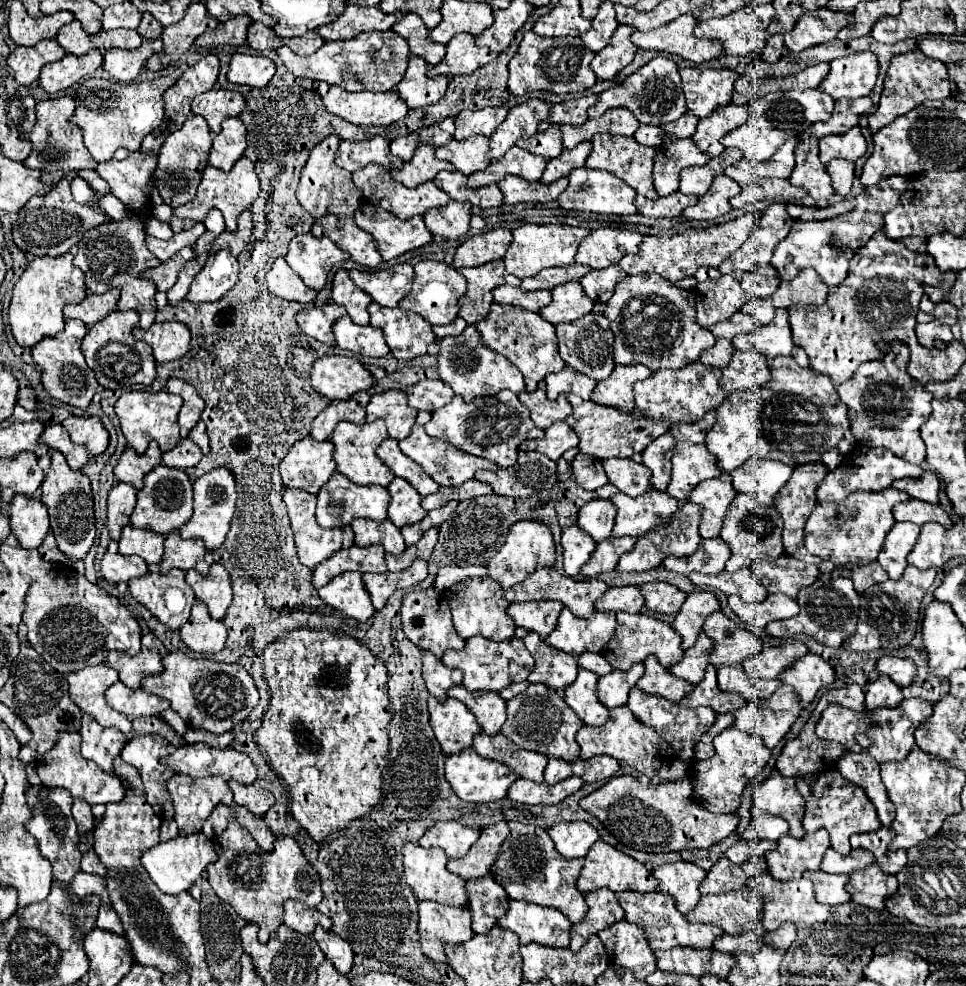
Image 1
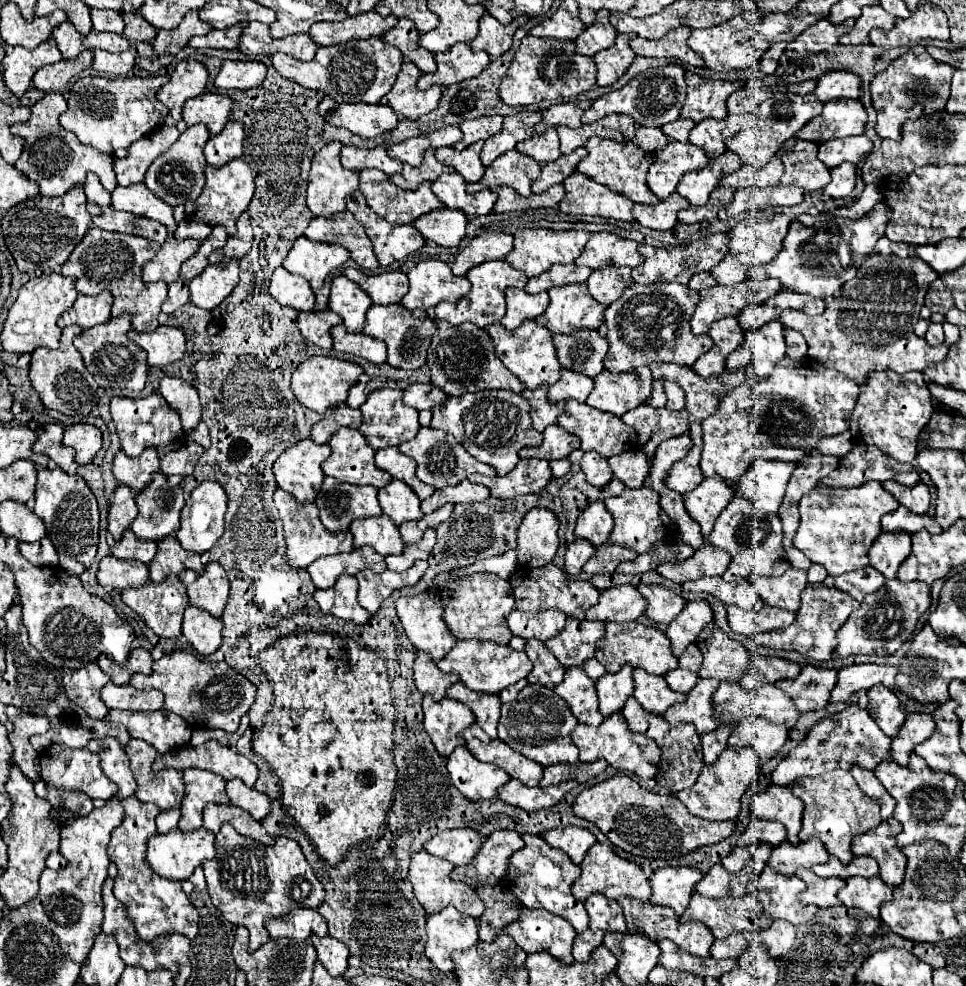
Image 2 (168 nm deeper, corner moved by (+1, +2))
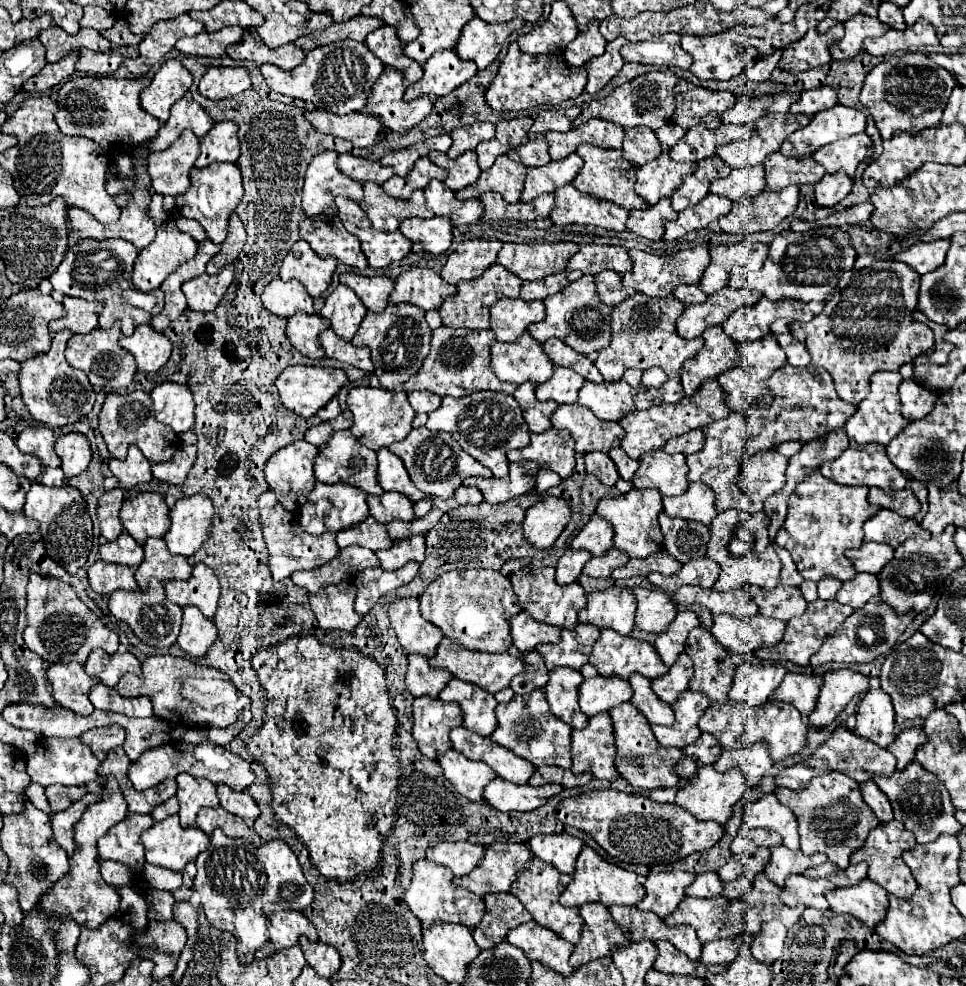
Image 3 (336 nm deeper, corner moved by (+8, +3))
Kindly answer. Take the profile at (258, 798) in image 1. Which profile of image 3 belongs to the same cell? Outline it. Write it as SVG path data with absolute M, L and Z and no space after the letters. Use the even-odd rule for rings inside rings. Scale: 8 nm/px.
M218 784L218 796L220 796L220 806L226 808L228 812L244 818L244 820L256 820L260 810L254 798L248 792L236 792L228 788L226 784Z

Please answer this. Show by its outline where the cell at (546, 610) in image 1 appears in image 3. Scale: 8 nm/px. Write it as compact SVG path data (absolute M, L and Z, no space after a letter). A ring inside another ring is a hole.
M520 612L510 618L512 642L520 652L530 652L540 642L556 644L560 640L560 626L538 622L532 616Z

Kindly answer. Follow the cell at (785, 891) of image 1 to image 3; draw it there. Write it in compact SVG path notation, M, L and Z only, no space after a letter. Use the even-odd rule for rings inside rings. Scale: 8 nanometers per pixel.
M760 872L754 880L751 894L746 896L748 914L744 918L748 932L757 934L763 923L770 920L779 920L785 927L792 927L800 918L804 906L790 908L778 900L782 886L772 884L764 872Z

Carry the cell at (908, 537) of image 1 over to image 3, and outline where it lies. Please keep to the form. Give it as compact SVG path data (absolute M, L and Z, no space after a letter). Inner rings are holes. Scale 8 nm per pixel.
M864 542L860 548L848 550L848 558L852 560L854 568L868 574L880 574L880 570L892 560L892 554L894 550L890 546L876 542Z

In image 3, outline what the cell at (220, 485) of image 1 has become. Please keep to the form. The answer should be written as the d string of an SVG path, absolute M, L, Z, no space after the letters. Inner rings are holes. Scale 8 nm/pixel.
M194 494L176 500L170 510L172 526L164 540L170 554L192 556L210 536L214 506L206 494Z

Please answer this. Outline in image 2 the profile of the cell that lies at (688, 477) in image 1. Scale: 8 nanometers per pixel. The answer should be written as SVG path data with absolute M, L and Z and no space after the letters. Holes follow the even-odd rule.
M693 423L691 425L691 431L689 431L691 439L695 441L693 449L681 459L677 461L671 471L667 473L667 487L671 487L673 491L679 491L681 495L695 489L697 483L703 481L703 473L699 469L699 459L701 459L701 447L703 447L703 441L701 441L701 425L699 423Z

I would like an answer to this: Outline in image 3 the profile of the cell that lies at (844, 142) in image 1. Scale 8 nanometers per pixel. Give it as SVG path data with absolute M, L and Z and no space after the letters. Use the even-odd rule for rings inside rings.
M866 132L836 140L828 146L822 146L814 154L810 154L818 164L826 168L828 174L834 174L838 170L844 170L850 178L854 178L854 172L862 160L866 160L872 152L872 140Z

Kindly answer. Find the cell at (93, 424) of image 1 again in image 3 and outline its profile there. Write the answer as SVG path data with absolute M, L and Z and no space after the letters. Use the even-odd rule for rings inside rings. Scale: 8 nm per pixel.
M82 432L62 434L56 440L54 448L62 460L62 470L64 470L66 478L78 476L88 468L92 452L90 452L90 442Z

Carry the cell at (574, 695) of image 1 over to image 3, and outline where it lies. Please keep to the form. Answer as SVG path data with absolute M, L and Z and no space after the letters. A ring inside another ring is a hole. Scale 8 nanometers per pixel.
M556 668L550 672L550 680L544 686L552 714L556 714L556 718L564 720L572 728L584 728L590 720L578 706L582 680L582 674L572 668Z

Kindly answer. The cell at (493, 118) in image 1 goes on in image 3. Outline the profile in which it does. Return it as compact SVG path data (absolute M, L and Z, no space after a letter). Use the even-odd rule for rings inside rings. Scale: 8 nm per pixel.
M476 122L464 128L456 128L450 132L452 146L446 152L450 158L458 158L466 150L474 150L480 142L494 138L494 124L488 122Z

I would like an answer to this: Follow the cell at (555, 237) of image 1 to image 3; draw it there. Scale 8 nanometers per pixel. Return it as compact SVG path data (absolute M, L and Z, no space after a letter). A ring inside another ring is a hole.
M506 242L498 254L498 262L520 280L540 280L548 274L562 272L578 248L574 242Z

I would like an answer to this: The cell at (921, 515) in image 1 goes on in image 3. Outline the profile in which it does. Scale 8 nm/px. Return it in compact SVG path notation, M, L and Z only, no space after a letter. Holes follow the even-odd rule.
M880 510L876 516L872 516L864 524L864 542L882 542L892 548L896 548L906 538L930 538L930 532L926 532L916 520L904 518L896 514L894 510Z

